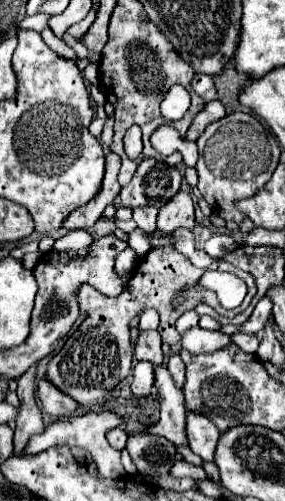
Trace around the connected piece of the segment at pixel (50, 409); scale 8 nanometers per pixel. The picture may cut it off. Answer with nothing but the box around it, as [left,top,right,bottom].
[36,378,78,418]

